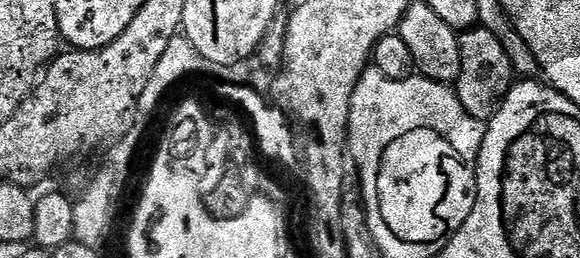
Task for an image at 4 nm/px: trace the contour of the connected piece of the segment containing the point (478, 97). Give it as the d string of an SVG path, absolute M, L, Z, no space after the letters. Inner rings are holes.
M481 27L465 29L459 34L459 38L460 74L456 76L454 92L462 107L466 107L466 111L474 115L474 119L487 123L499 111L501 101L514 84L510 58L490 30Z

